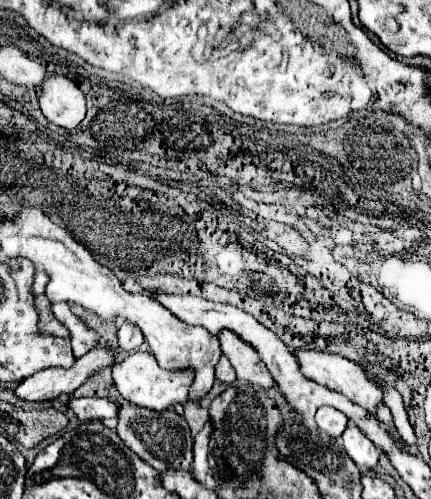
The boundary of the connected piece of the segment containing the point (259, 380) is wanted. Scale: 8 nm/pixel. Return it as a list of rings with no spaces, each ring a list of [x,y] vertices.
[[[230,329],[220,331],[218,339],[220,339],[222,355],[226,355],[230,359],[232,367],[236,369],[236,377],[240,381],[248,381],[248,383],[264,387],[264,389],[268,389],[268,387],[274,385],[274,379],[270,377],[266,365],[262,363],[260,355],[254,351],[252,345],[248,345],[246,341],[242,341]]]

